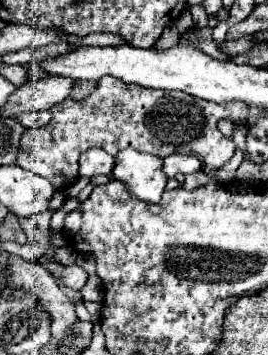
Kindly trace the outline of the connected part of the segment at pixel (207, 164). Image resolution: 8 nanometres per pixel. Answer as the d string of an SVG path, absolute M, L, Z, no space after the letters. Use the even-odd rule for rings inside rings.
M102 77L98 87L84 101L68 97L50 111L52 119L46 127L28 129L24 133L16 163L50 179L56 189L66 185L62 177L70 179L70 183L76 179L78 157L92 147L100 147L112 157L128 147L160 159L172 153L194 155L202 161L206 173L212 173L224 167L234 155L234 141L220 133L218 121L230 119L234 123L244 123L248 119L248 105L218 105L190 97L182 91L166 93L160 89L128 85L116 77Z

